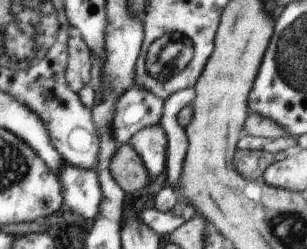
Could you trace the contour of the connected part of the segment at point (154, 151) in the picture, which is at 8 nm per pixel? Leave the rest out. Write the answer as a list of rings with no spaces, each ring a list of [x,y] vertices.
[[[162,125],[144,128],[130,140],[132,148],[143,157],[152,181],[156,180],[164,170],[167,170],[168,157],[170,156],[167,132]]]

